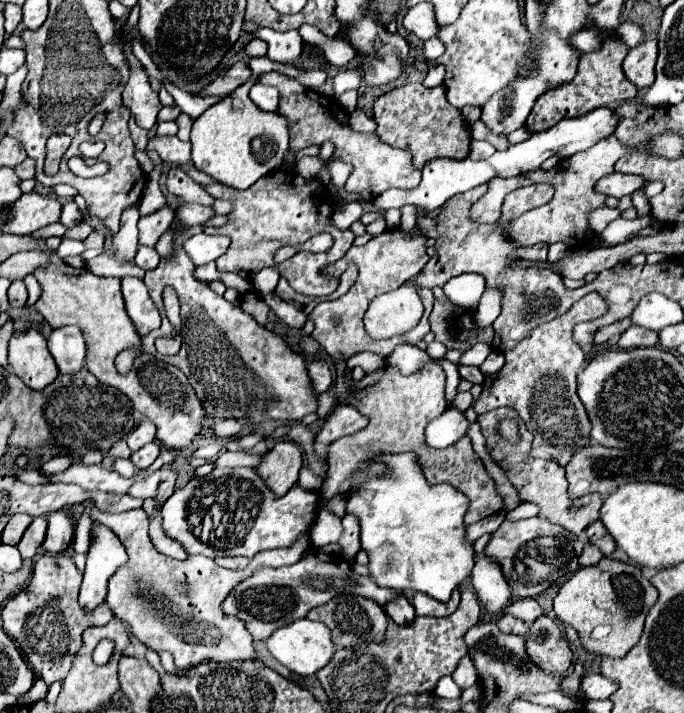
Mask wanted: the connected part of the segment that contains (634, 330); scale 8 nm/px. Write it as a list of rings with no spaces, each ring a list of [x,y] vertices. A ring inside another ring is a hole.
[[[632,325],[620,335],[618,347],[620,349],[636,349],[636,347],[654,347],[656,343],[658,343],[658,333],[656,331]]]

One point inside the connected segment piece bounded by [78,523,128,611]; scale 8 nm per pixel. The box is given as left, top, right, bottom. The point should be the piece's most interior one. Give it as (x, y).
(105, 554)

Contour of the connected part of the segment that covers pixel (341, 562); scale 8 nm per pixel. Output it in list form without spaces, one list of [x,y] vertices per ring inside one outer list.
[[[306,555],[290,567],[264,567],[254,571],[248,579],[234,587],[232,595],[228,595],[228,599],[222,603],[222,611],[242,619],[246,623],[246,629],[252,633],[254,641],[266,641],[276,629],[296,619],[304,619],[312,607],[324,605],[332,597],[344,593],[372,599],[378,605],[386,605],[392,599],[396,599],[396,591],[378,587],[376,581],[372,581],[370,577],[354,573],[342,555]]]

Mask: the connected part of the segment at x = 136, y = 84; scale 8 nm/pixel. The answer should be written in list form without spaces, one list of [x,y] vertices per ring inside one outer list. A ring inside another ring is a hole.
[[[124,29],[124,39],[126,39],[124,51],[126,51],[128,61],[132,65],[132,75],[130,75],[130,81],[124,89],[124,93],[122,93],[122,103],[124,103],[124,107],[130,109],[130,113],[134,115],[136,123],[142,129],[150,129],[156,123],[156,115],[162,109],[162,103],[158,101],[158,93],[152,91],[150,85],[146,83],[148,75],[144,73],[140,61],[130,51],[130,33],[128,33],[128,29]]]

